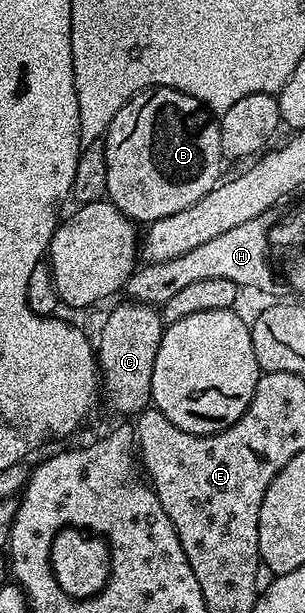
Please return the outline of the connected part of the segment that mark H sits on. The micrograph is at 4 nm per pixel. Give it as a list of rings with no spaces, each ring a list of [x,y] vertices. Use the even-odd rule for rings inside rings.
[[[270,213],[257,216],[253,220],[245,220],[245,224],[237,224],[237,228],[229,228],[229,232],[221,232],[221,236],[213,236],[213,240],[205,240],[197,248],[192,248],[171,260],[143,264],[132,274],[125,287],[126,293],[136,302],[162,304],[176,292],[181,292],[185,284],[193,284],[197,280],[225,278],[233,280],[240,288],[249,288],[257,292],[261,286],[271,286],[271,269],[273,262],[267,259],[270,228],[273,218]]]

